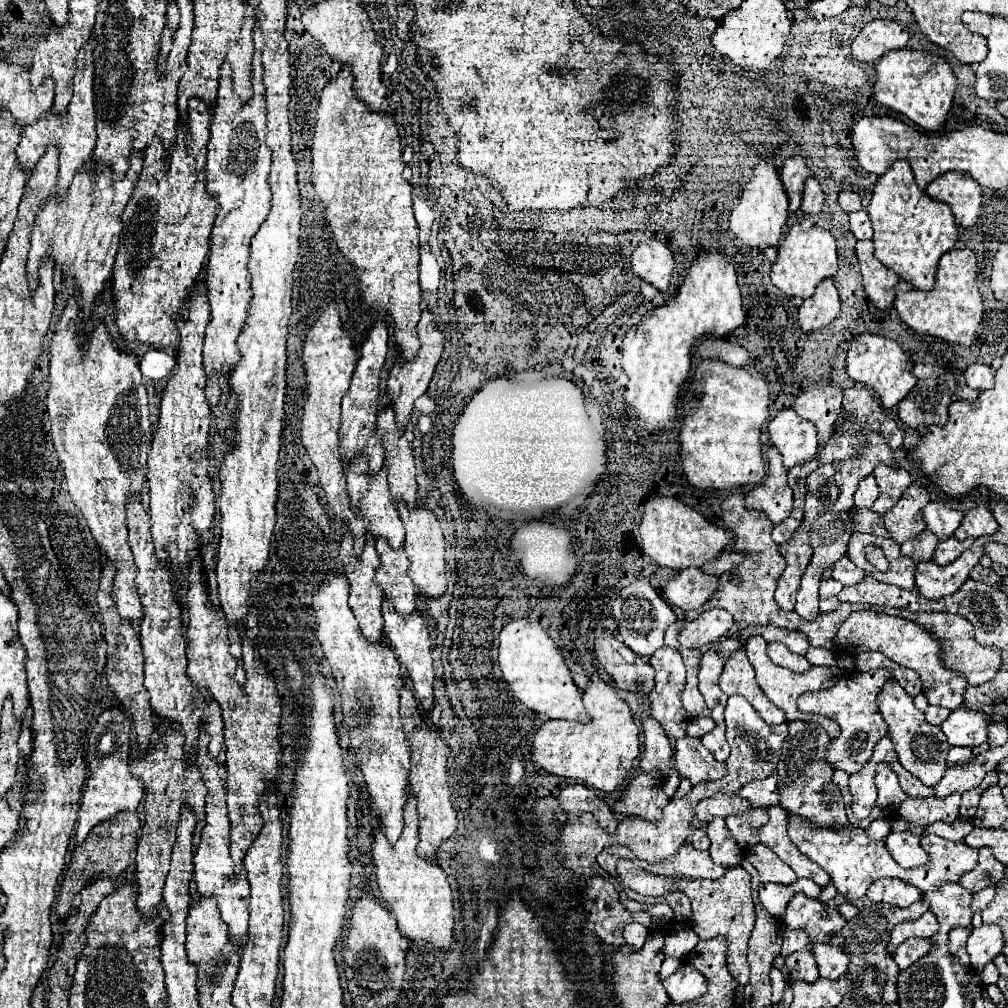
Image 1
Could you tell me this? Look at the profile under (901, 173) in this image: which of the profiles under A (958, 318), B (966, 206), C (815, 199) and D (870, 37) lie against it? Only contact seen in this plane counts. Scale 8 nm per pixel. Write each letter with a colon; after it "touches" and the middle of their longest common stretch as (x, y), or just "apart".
A: touches (934, 276)
B: touches (943, 204)
C: apart
D: apart

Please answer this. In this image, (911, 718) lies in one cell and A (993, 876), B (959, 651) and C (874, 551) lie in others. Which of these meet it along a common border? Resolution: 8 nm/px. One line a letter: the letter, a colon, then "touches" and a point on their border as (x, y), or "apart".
A: apart
B: apart
C: apart

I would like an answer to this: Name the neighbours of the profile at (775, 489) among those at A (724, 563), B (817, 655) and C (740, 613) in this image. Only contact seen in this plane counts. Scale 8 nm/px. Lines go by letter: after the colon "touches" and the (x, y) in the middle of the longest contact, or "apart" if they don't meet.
A: apart
B: apart
C: touches (757, 510)

